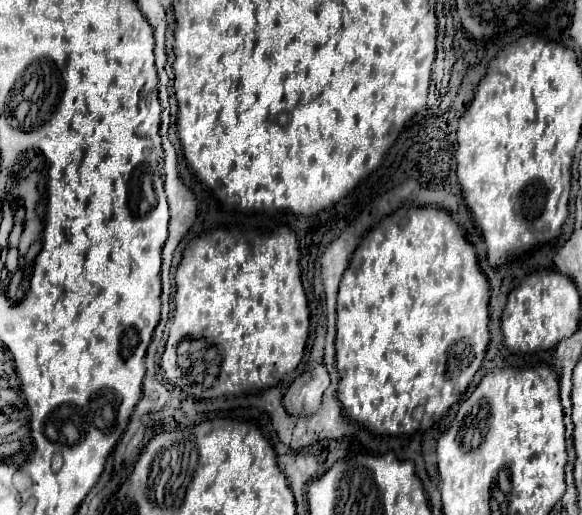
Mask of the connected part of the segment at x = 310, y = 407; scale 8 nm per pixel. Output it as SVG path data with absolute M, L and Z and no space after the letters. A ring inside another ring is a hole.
M314 364L298 380L292 382L284 396L284 408L290 416L312 416L322 404L322 394L330 378L324 364Z

